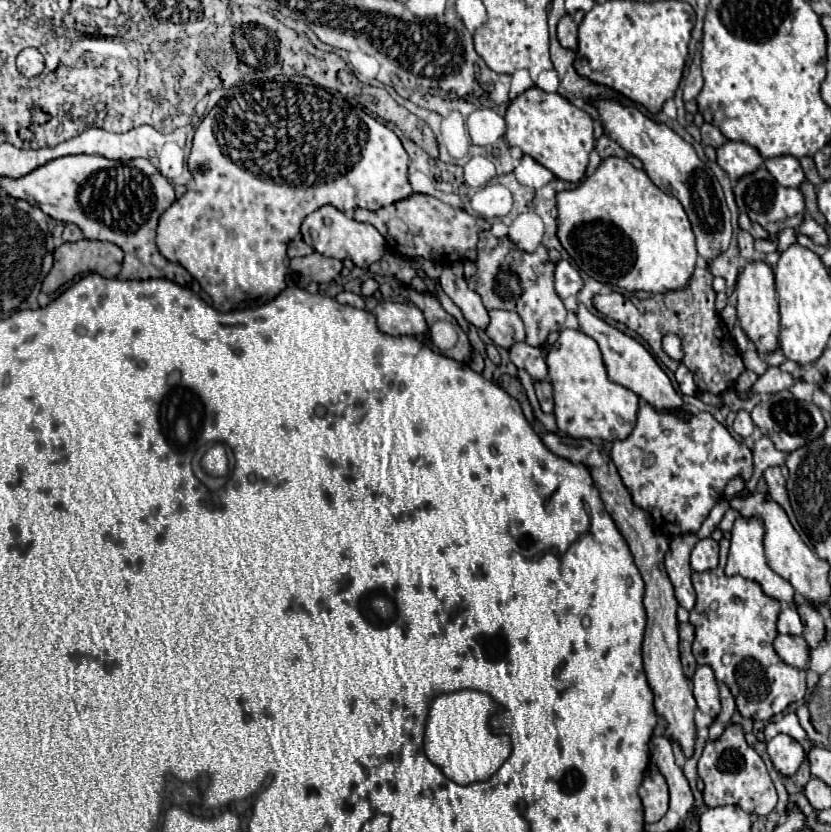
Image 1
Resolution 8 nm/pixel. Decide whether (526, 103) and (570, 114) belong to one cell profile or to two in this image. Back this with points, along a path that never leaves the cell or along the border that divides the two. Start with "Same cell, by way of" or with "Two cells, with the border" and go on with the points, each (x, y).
Same cell, by way of (547, 119)

